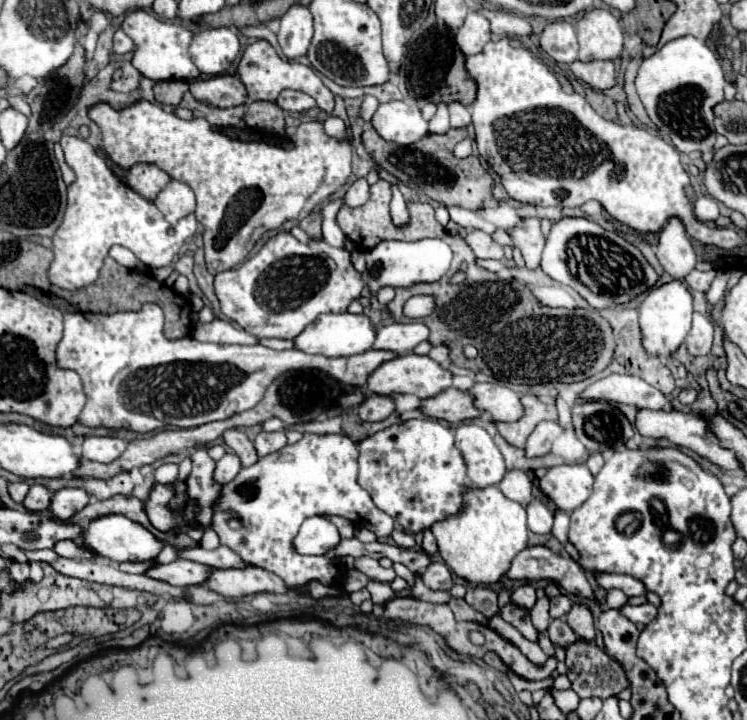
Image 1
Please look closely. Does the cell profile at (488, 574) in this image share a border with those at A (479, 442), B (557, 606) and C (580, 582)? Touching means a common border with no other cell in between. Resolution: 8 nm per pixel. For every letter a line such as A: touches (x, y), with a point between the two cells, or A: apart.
A: touches (483, 487)
B: apart
C: touches (514, 556)

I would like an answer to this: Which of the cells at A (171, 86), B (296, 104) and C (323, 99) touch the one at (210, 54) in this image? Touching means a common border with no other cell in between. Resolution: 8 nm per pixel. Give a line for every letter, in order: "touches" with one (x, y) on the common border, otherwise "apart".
A: apart
B: apart
C: touches (239, 55)

